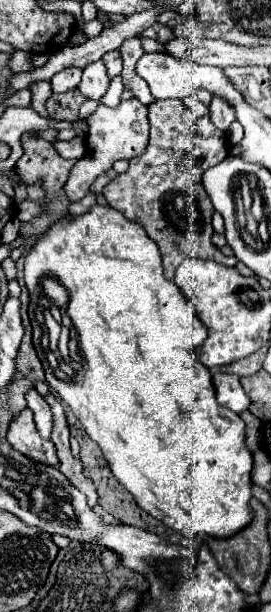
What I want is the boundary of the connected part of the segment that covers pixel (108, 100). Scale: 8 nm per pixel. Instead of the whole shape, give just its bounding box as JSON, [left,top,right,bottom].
[101,74,123,108]

